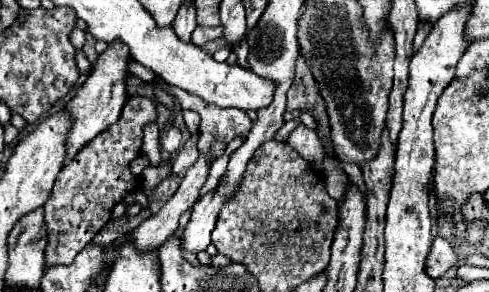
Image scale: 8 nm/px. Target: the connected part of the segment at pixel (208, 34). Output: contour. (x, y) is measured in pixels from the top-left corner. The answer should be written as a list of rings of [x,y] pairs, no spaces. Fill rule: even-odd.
[[[198,26],[198,28],[192,32],[190,40],[192,40],[194,44],[202,46],[204,42],[208,42],[208,40],[216,40],[216,38],[220,38],[222,34],[224,34],[222,26],[212,26],[212,28],[206,28],[206,26]]]

